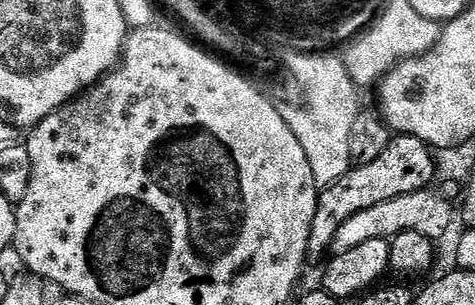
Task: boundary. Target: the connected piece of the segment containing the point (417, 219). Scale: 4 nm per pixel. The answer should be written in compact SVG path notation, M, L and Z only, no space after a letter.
M418 189L415 192L403 193L393 199L383 200L381 203L373 204L369 208L360 210L340 222L340 227L336 232L338 240L343 241L344 248L349 248L363 243L365 239L394 237L398 233L411 232L425 235L432 241L438 238L447 229L447 207L448 204L432 190Z

